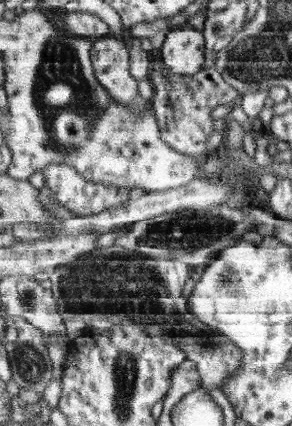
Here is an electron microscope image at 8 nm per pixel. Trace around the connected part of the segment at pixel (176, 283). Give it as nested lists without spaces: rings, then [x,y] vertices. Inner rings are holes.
[[[113,245],[97,248],[75,263],[59,266],[51,272],[49,279],[52,286],[50,289],[54,292],[57,304],[65,312],[107,313],[107,320],[103,323],[105,326],[112,327],[130,323],[151,335],[159,335],[167,339],[167,342],[175,343],[181,350],[185,351],[189,360],[193,360],[197,364],[204,386],[223,390],[225,379],[229,379],[231,373],[241,367],[243,350],[229,336],[219,332],[215,326],[204,323],[190,311],[188,298],[181,297],[181,290],[185,294],[185,284],[191,281],[189,280],[191,274],[189,274],[187,267],[181,262],[153,260],[153,258],[144,257],[142,254],[123,246]]]

